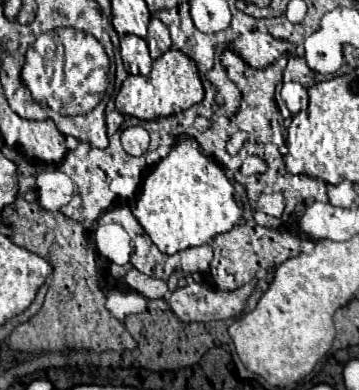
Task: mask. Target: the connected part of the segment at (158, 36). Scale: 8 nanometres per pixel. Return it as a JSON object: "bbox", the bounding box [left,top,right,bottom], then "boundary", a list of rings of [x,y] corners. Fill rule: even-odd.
{"bbox":[146,18,170,60],"boundary":[[[152,18],[150,24],[148,24],[148,36],[146,36],[146,42],[148,42],[148,48],[150,48],[150,56],[156,60],[160,58],[166,50],[170,50],[170,34],[168,34],[168,28],[158,20],[158,18]]]}

